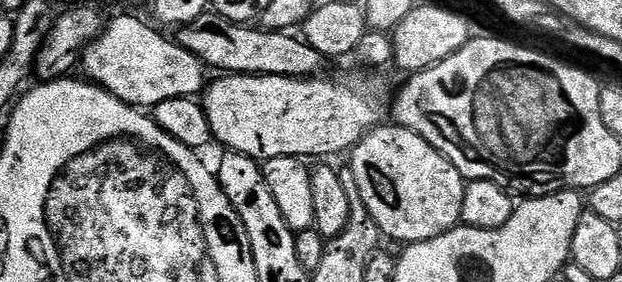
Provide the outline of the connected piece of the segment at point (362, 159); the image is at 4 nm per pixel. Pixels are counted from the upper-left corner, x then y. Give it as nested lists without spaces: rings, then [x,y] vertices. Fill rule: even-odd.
[[[379,125],[364,136],[352,148],[348,163],[348,169],[356,177],[356,185],[360,185],[360,197],[364,197],[364,205],[368,205],[368,213],[372,213],[383,236],[409,245],[440,237],[446,231],[459,226],[467,180],[462,178],[460,172],[437,149],[428,145],[424,137],[406,127],[386,126]]]

